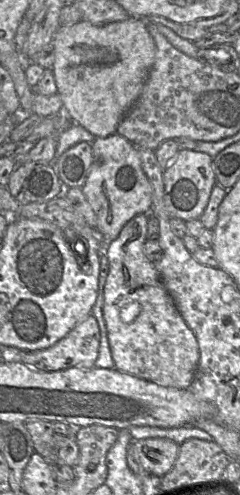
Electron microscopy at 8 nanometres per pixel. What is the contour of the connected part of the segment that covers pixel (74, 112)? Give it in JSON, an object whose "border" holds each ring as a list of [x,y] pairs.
{"border":[[[130,16],[123,21],[94,25],[81,20],[75,24],[60,27],[52,44],[54,62],[51,68],[57,87],[57,94],[63,102],[64,113],[73,123],[84,127],[95,137],[104,138],[116,132],[118,124],[132,108],[147,80],[155,61],[155,42],[148,31],[145,19]]]}

